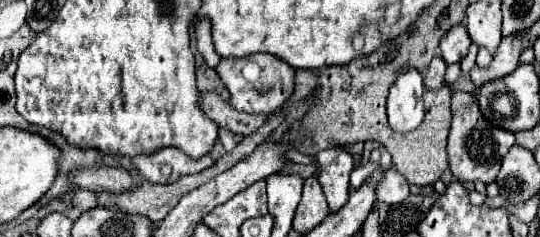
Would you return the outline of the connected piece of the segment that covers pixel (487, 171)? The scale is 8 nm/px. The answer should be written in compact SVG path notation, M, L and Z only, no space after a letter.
M468 92L452 94L452 128L448 136L448 162L452 176L460 182L476 182L482 180L490 184L496 180L498 170L502 166L502 158L514 144L514 134L510 130L498 130L490 126L482 114L478 114L478 106L474 106L474 96Z

